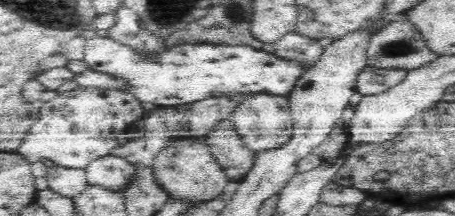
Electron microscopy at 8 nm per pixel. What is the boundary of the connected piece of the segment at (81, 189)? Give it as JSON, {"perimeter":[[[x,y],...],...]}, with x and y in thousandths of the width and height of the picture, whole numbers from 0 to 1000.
{"perimeter":[[[105,778],[105,806],[99,819],[105,833],[108,875],[156,926],[185,898],[200,861],[187,787]]]}

